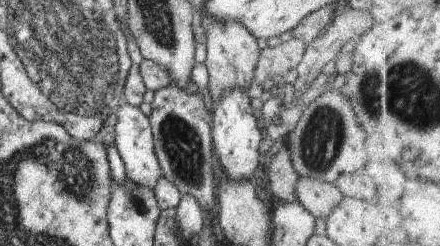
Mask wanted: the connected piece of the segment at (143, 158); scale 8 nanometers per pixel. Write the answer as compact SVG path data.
M121 101L116 111L116 124L114 124L114 146L120 156L125 176L132 180L132 184L154 190L160 177L160 167L153 149L153 138L148 118L134 106Z

